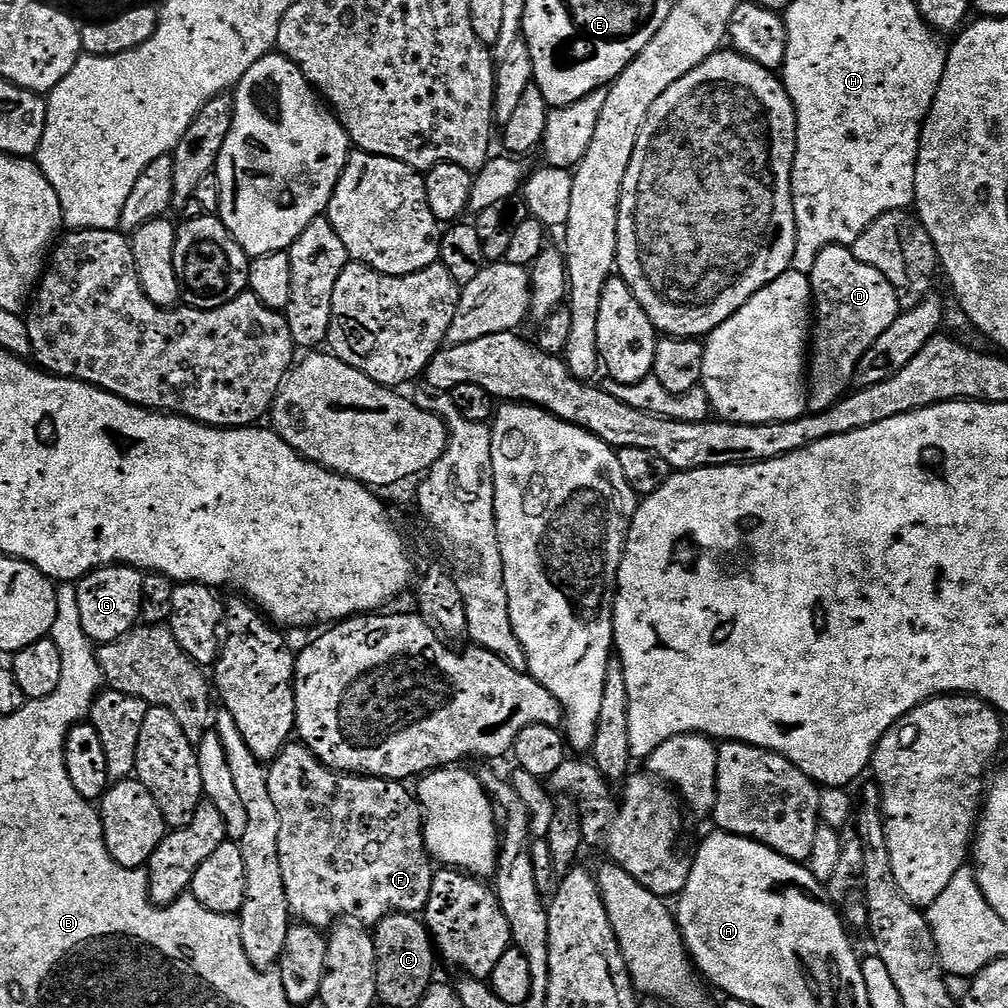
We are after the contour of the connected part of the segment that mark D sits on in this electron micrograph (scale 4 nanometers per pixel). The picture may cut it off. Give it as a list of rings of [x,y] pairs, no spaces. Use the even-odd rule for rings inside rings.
[[[829,244],[816,255],[810,279],[814,325],[808,367],[808,412],[821,412],[849,391],[855,372],[852,366],[896,321],[901,307],[894,286],[874,266],[858,262],[851,247],[842,244]]]

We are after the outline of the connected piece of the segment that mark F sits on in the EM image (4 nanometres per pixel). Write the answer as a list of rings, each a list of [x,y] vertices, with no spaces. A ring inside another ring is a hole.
[[[289,742],[275,760],[266,768],[270,798],[274,798],[274,806],[278,809],[278,866],[282,866],[282,886],[286,886],[286,902],[289,913],[297,921],[309,924],[321,930],[328,930],[337,922],[351,918],[365,926],[374,926],[391,912],[423,913],[430,898],[430,886],[434,875],[434,861],[428,855],[428,847],[424,845],[424,812],[420,809],[420,801],[411,791],[408,792],[399,780],[382,780],[378,776],[349,774],[336,772],[328,768],[317,758],[305,744]]]

